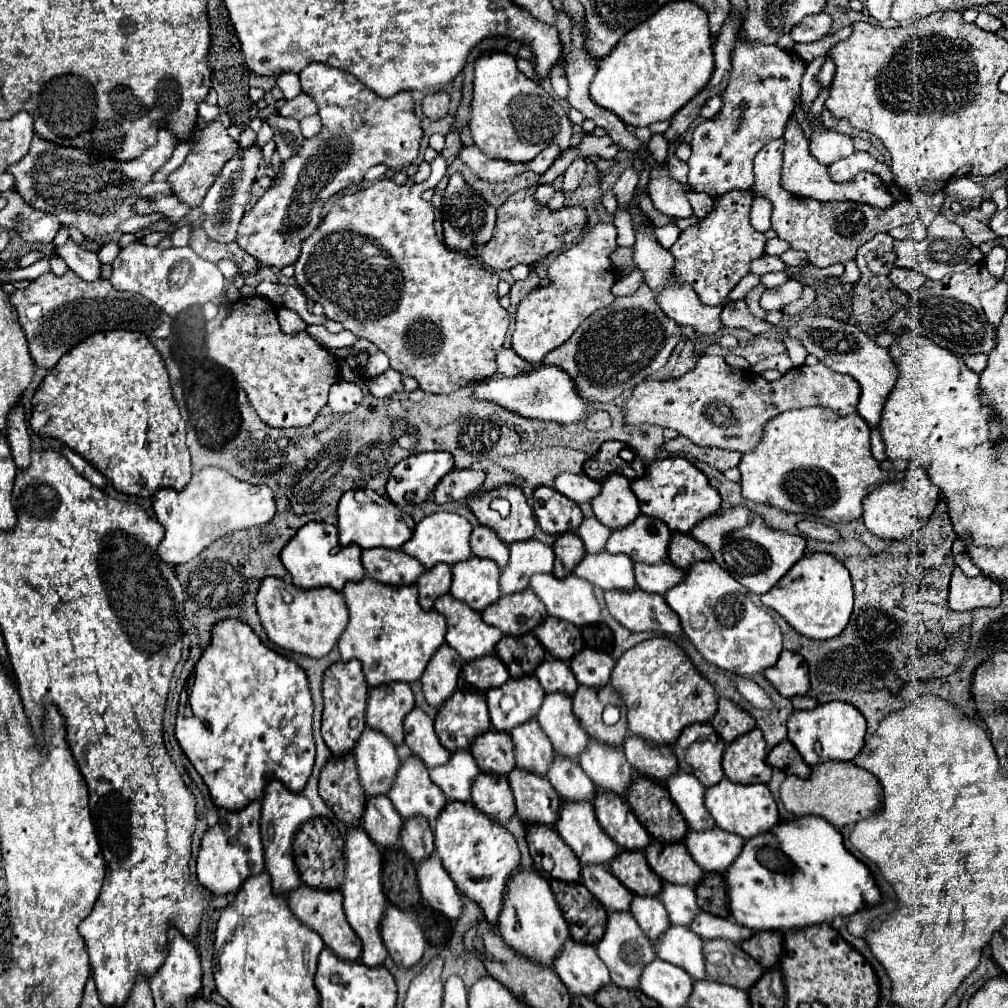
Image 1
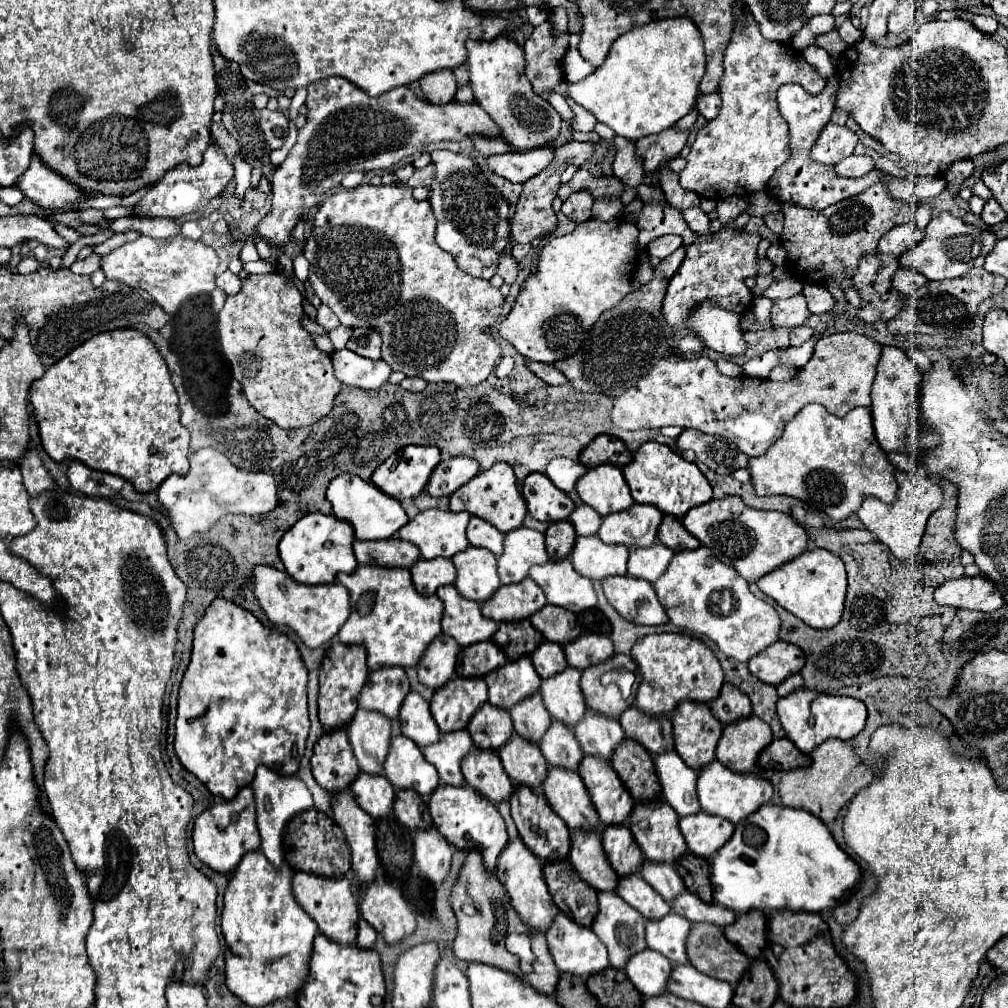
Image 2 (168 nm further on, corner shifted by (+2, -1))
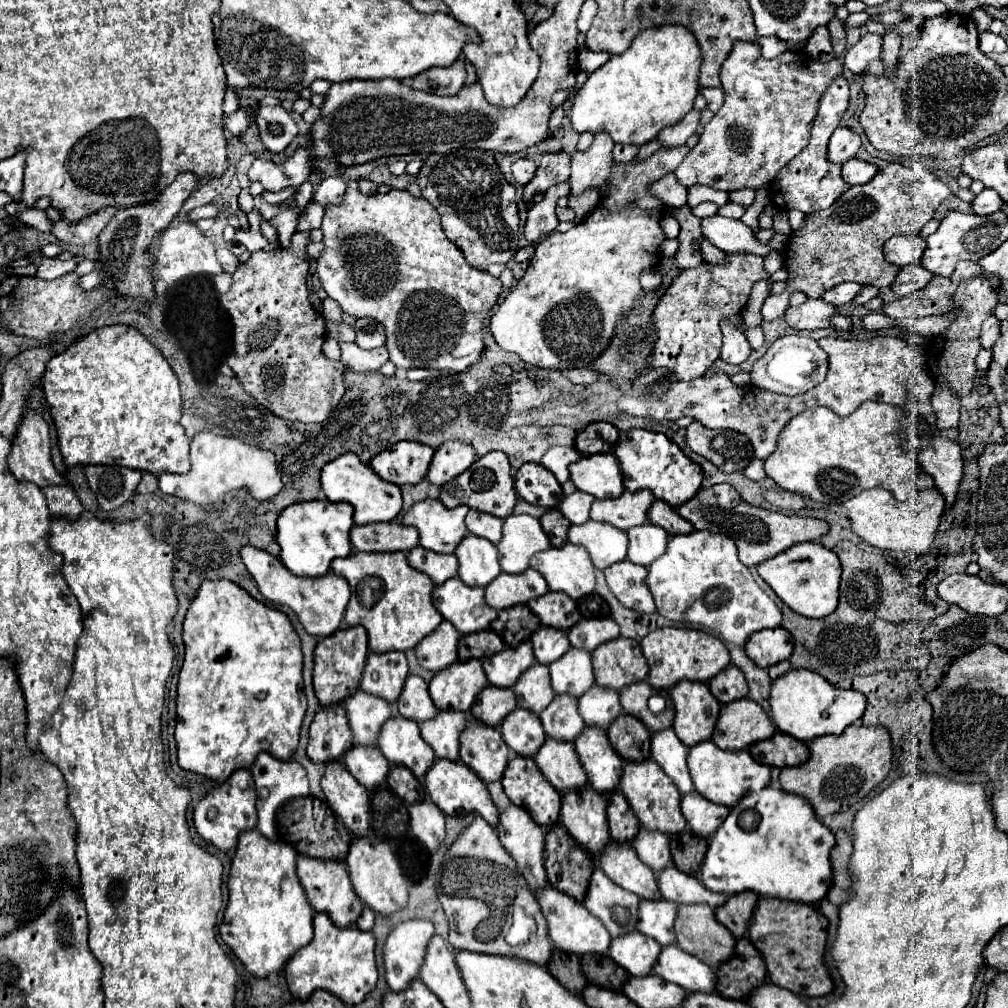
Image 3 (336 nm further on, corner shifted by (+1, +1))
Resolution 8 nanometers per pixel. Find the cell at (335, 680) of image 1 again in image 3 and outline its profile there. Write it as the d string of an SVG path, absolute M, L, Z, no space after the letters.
M351 626L337 630L333 636L323 638L315 648L315 672L313 672L313 686L321 706L333 706L357 692L359 680L363 676L363 666L367 660L367 632L365 628Z

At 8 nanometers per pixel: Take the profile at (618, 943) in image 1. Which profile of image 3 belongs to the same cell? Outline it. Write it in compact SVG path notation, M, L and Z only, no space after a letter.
M595 868L583 904L605 924L611 938L617 938L635 932L639 902L639 896L623 890L611 882L601 868Z

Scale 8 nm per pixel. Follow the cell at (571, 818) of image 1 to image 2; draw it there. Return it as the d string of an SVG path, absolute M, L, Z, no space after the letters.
M562 766L548 768L548 774L542 782L542 790L554 812L568 824L570 830L574 828L602 830L590 794L576 770L568 770Z

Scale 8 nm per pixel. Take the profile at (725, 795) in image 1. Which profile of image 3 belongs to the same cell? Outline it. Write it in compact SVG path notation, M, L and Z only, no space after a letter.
M701 742L693 748L689 748L689 756L687 756L687 764L689 764L689 772L695 784L695 790L705 796L707 800L733 808L733 804L737 804L737 800L741 800L741 796L745 796L745 792L751 792L755 788L767 788L771 784L771 768L765 764L757 764L747 750L743 752L727 752L717 748L713 742Z

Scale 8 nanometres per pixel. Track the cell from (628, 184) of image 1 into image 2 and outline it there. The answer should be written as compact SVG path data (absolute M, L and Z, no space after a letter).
M668 128L654 136L644 136L636 142L636 154L644 158L644 170L658 170L662 162L676 158L686 146L688 130Z

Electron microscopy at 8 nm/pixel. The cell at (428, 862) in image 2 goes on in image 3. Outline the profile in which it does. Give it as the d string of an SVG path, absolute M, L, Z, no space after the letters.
M423 802L413 804L409 808L409 816L413 836L429 852L437 852L439 846L445 842L445 814L433 802Z

